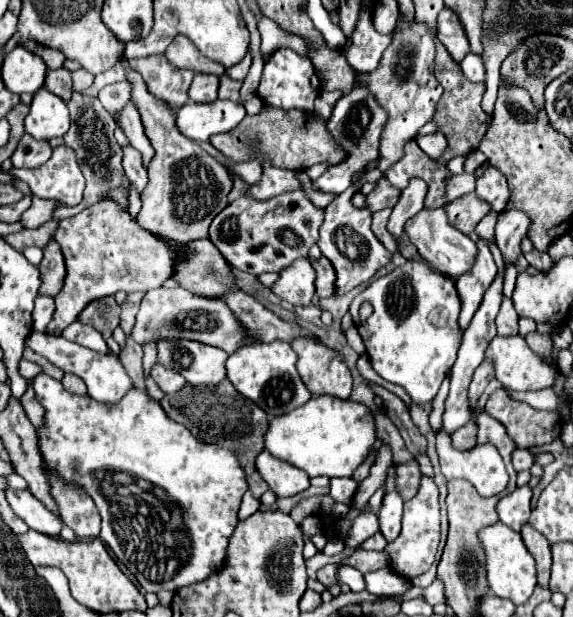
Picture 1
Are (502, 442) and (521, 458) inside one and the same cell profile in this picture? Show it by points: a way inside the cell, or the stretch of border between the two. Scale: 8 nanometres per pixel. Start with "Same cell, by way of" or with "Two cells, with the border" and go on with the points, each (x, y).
Two cells, with the border (517, 448), (512, 453), (511, 456), (512, 465), (514, 466), (514, 469), (517, 472)

